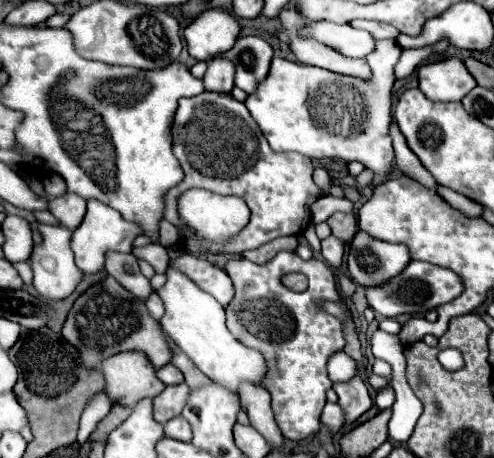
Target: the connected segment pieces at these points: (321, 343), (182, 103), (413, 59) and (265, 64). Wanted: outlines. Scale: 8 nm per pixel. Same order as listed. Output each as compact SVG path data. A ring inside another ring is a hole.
M282 251L268 263L252 263L248 259L230 259L226 263L226 273L232 279L236 287L236 295L232 303L226 307L226 325L232 331L232 335L242 341L248 347L258 349L266 363L268 363L268 375L266 375L266 389L272 395L272 409L276 415L276 421L284 433L286 439L306 439L320 429L320 415L322 407L326 403L326 391L332 387L332 381L328 379L326 363L332 353L344 349L344 333L342 333L342 321L334 315L328 315L326 311L318 311L320 301L336 301L340 299L340 293L336 289L336 279L332 269L320 261L320 259L300 259L292 251ZM286 273L304 273L308 277L308 289L304 293L294 293L290 291L284 283L282 277Z
M206 91L196 97L190 97L190 99L180 99L176 119L172 125L172 137L174 137L174 155L184 169L184 179L164 195L164 219L168 219L176 227L182 225L182 221L176 213L176 201L186 189L192 189L192 187L216 191L220 195L238 195L238 197L246 199L248 207L252 209L250 223L244 227L244 231L224 245L212 243L212 251L242 253L248 249L256 249L282 235L300 235L310 225L310 205L324 195L322 189L312 179L312 173L314 173L312 161L300 153L272 151L266 137L262 135L258 123L252 119L250 111L246 109L246 105L236 101L232 95Z
M440 41L440 43L434 43L430 47L422 47L422 49L404 49L402 55L400 55L400 59L398 59L398 63L396 63L396 67L394 67L396 79L410 77L414 73L414 69L422 61L426 61L434 53L444 53L448 47L450 47L448 41Z
M254 35L238 37L232 49L216 57L226 57L228 61L232 61L236 67L234 83L242 91L252 93L256 85L268 75L272 61L272 47L262 37L254 37Z

